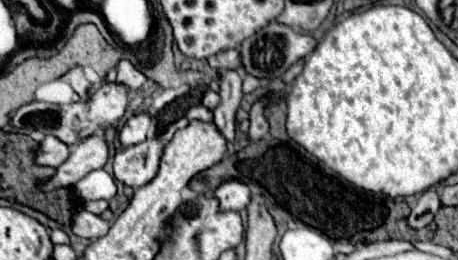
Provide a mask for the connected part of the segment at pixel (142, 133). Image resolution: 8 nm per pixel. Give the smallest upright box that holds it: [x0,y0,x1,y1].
[120,112,154,148]

